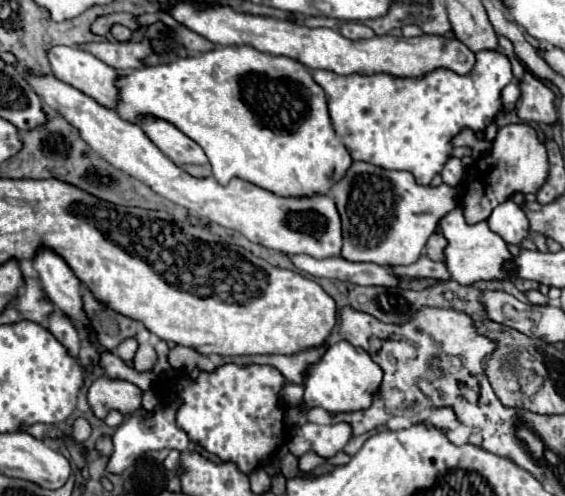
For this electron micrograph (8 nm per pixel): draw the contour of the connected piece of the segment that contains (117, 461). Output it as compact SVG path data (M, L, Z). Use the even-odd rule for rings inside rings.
M170 403L170 405L164 405L162 409L158 409L158 413L152 417L152 419L142 419L140 415L132 415L132 417L126 417L126 421L116 429L112 441L114 441L114 453L110 455L108 463L106 463L106 471L108 475L122 475L128 467L132 467L132 461L150 451L150 449L178 449L178 451L186 451L190 441L186 437L186 433L182 429L176 427L174 423L174 415L176 415L176 409L178 409L178 403Z

